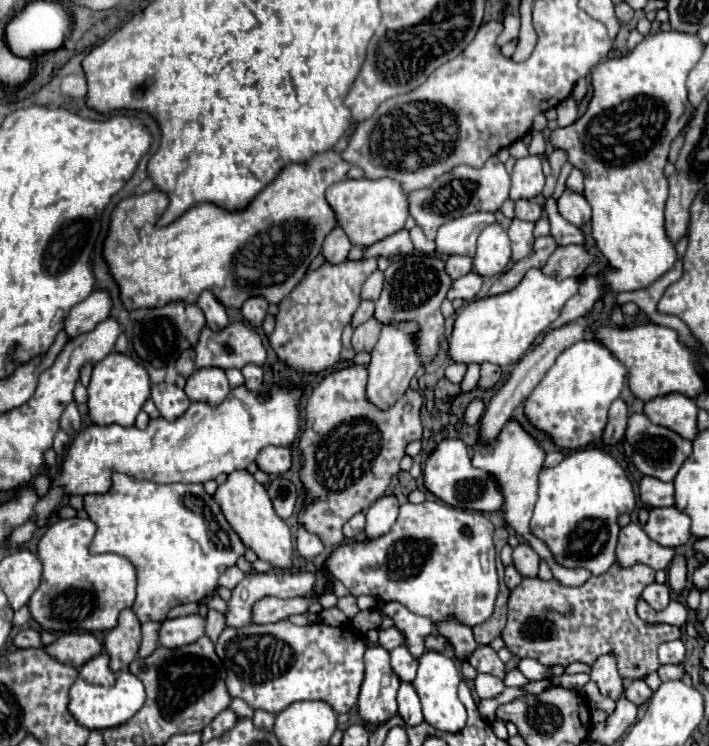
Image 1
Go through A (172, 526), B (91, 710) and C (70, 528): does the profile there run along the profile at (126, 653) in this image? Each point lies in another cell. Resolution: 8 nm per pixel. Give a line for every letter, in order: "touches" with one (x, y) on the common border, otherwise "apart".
A: touches (136, 616)
B: touches (109, 664)
C: touches (117, 619)

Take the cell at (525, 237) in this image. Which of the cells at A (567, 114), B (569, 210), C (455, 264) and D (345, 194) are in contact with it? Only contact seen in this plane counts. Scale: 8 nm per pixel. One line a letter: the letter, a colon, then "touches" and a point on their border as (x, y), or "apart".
A: apart
B: apart
C: apart
D: apart

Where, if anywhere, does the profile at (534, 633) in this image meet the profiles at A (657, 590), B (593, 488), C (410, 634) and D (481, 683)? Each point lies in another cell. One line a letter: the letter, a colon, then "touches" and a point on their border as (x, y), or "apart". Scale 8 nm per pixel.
A: touches (646, 587)
B: touches (602, 574)
C: apart
D: apart

